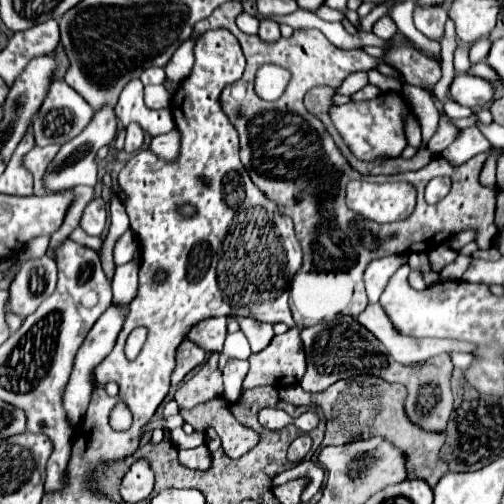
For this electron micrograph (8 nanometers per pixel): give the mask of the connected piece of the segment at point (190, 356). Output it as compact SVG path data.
M185 340L177 350L177 368L173 372L171 384L177 386L195 366L203 362L205 362L205 352L199 346L195 346L191 340Z

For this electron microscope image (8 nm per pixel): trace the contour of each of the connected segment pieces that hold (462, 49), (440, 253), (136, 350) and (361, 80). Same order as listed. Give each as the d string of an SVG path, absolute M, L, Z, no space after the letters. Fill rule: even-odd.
M461 44L455 50L455 72L457 74L465 74L467 68L471 66L471 62L469 62L469 48L471 48L469 44Z
M435 246L429 250L429 262L435 272L441 272L447 264L451 264L457 258L457 252L447 246Z
M138 327L128 336L124 348L127 359L134 360L140 353L147 338L147 329Z
M357 72L357 74L347 76L345 82L337 88L337 92L339 92L339 94L347 94L347 96L351 96L351 94L359 92L359 90L361 90L363 86L367 86L367 84L369 84L369 80L367 80L367 72Z

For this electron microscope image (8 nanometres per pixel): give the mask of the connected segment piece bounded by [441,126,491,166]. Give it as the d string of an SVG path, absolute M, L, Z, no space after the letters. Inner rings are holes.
M469 126L461 132L461 136L457 136L457 140L449 148L445 148L445 152L441 152L441 156L457 166L457 164L463 164L469 158L481 154L481 152L487 152L489 148L491 148L491 144L479 132L479 128Z

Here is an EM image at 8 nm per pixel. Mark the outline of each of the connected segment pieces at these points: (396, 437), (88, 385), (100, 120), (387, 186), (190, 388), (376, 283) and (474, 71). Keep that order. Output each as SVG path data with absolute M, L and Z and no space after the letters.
M359 376L349 382L339 380L319 394L309 394L299 384L281 388L279 394L289 404L319 406L323 410L327 428L325 428L325 438L321 442L321 448L381 436L389 440L395 448L405 452L409 480L421 478L433 488L441 480L441 476L447 472L447 464L439 458L439 448L445 442L445 432L423 432L421 428L417 428L417 424L409 420L409 416L405 416L407 390L403 384L389 384L377 376Z
M111 306L97 322L95 326L89 330L85 342L81 344L81 348L77 350L77 356L75 356L75 362L73 362L73 372L69 376L69 382L65 384L65 392L63 392L63 408L67 412L67 418L71 420L73 426L77 426L85 414L85 408L89 406L89 400L93 396L93 388L99 386L93 378L93 372L97 368L97 364L101 364L101 360L113 350L115 346L115 336L119 334L121 326L123 326L123 320L127 316L127 308L117 308L117 306Z
M105 106L105 108L99 108L95 112L95 116L91 118L91 122L87 124L87 128L75 136L73 140L69 140L67 144L63 144L55 156L55 160L49 162L49 168L45 170L45 176L43 176L43 186L53 194L53 192L61 192L61 190L71 190L79 184L85 184L85 186L95 186L97 182L97 166L95 166L95 156L97 156L97 150L101 146L109 146L117 136L117 114L115 114L115 108L113 106Z
M351 180L347 184L347 204L357 214L375 222L397 222L411 216L417 190L407 182L373 184Z
M219 354L209 356L207 362L201 366L201 370L177 388L175 402L179 404L179 408L193 408L195 404L213 400L215 396L223 394L221 372L217 368L219 356Z
M397 254L397 256L387 256L387 258L377 258L373 260L367 270L365 270L365 288L369 302L379 302L381 292L385 290L385 284L389 282L389 276L403 264L407 264L409 256L407 254Z
M480 62L472 65L470 70L468 71L468 74L469 73L471 75L478 76L483 79L487 79L491 83L500 82L499 76L497 76L497 73L486 62Z

